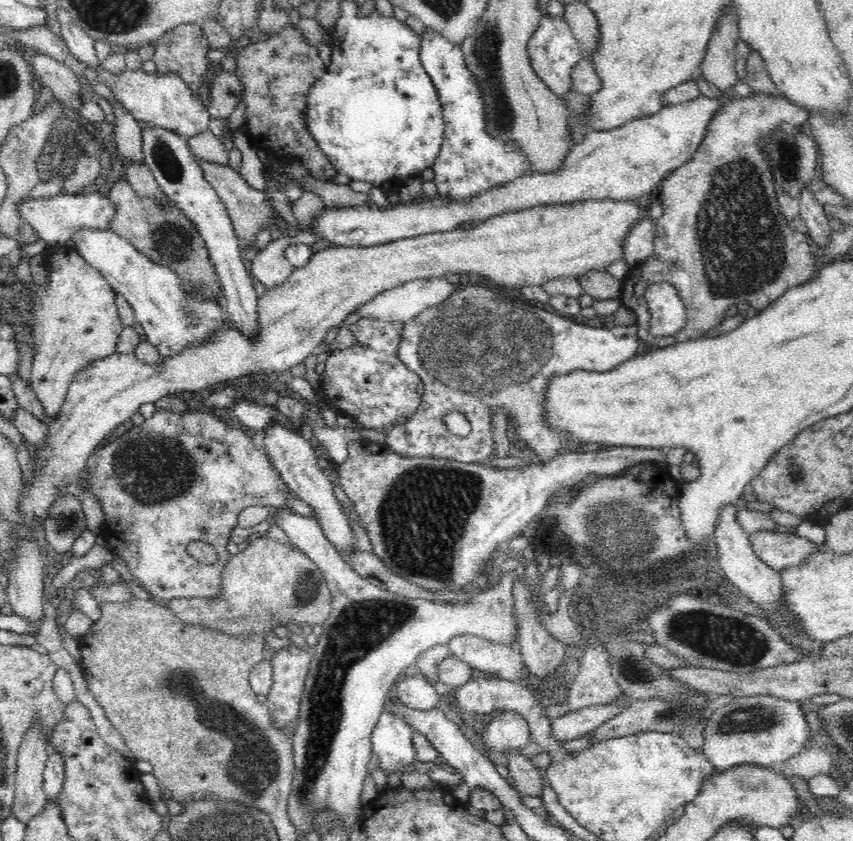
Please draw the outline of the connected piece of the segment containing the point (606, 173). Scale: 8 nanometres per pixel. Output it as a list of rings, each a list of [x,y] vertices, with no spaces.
[[[740,80],[728,90],[721,92],[721,99],[712,99],[700,94],[696,100],[684,102],[684,104],[670,104],[663,106],[662,110],[657,111],[649,117],[629,120],[626,124],[610,130],[600,131],[590,129],[581,143],[575,144],[568,156],[564,159],[562,166],[552,174],[537,174],[517,178],[513,182],[507,183],[502,187],[490,190],[477,196],[470,203],[458,203],[450,199],[422,198],[421,203],[409,204],[404,202],[395,207],[388,206],[386,209],[379,209],[376,206],[358,206],[348,208],[330,209],[324,208],[318,218],[312,222],[310,232],[320,235],[322,240],[335,245],[344,247],[372,247],[375,245],[394,242],[394,240],[413,238],[434,232],[446,232],[462,225],[481,224],[490,218],[502,216],[502,214],[524,211],[536,206],[548,206],[548,204],[568,204],[570,202],[580,202],[584,200],[636,200],[650,193],[654,188],[660,186],[666,176],[675,168],[682,166],[687,160],[694,156],[698,145],[704,138],[706,127],[710,124],[718,109],[728,103],[734,97],[752,96],[755,90]]]

